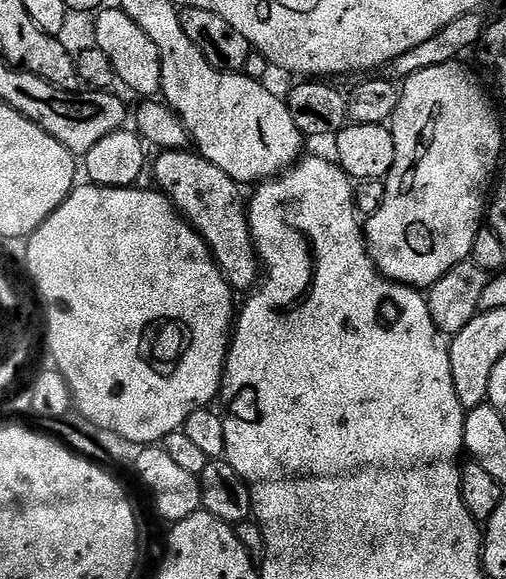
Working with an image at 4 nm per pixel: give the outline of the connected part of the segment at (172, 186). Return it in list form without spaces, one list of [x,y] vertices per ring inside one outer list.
[[[182,149],[162,150],[158,155],[151,163],[156,190],[169,197],[181,218],[200,235],[234,292],[248,292],[258,282],[259,260],[249,228],[247,203],[241,200],[242,188],[200,153]]]

